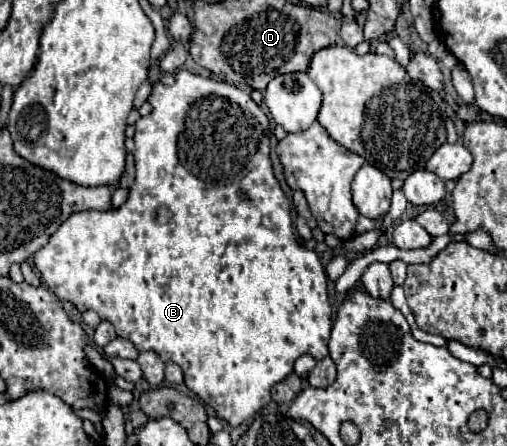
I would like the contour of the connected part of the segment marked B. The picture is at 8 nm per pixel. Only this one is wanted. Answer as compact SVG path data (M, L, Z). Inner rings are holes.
M180 70L172 86L164 86L158 82L148 100L152 104L152 112L136 122L136 134L134 134L136 182L130 188L130 198L126 200L126 204L108 212L74 212L50 236L48 244L34 254L34 264L40 270L46 286L60 300L72 302L80 312L86 312L86 310L98 312L102 320L108 320L116 328L116 334L120 338L134 342L138 352L154 350L162 356L164 362L176 362L184 370L184 384L188 386L188 390L192 390L200 400L210 404L216 410L216 414L222 420L226 420L230 426L240 426L244 420L254 416L262 406L270 404L272 386L292 374L296 358L300 358L302 354L310 354L316 360L328 356L332 308L326 294L326 274L316 252L306 250L304 244L298 240L298 234L294 238L290 204L278 180L274 178L272 164L270 164L268 116L250 98L248 92L242 92L226 82L216 82L210 78L196 76L188 70ZM162 204L168 206L172 212L170 222L164 226L156 222L156 210ZM264 216L270 222L274 222L274 228L264 226Z

